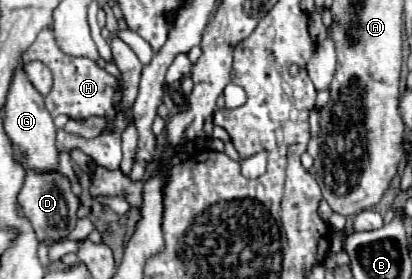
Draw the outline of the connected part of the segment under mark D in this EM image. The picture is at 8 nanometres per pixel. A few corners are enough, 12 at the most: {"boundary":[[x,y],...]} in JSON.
{"boundary":[[27,168],[17,194],[39,240],[77,224],[79,198],[59,170]]}

